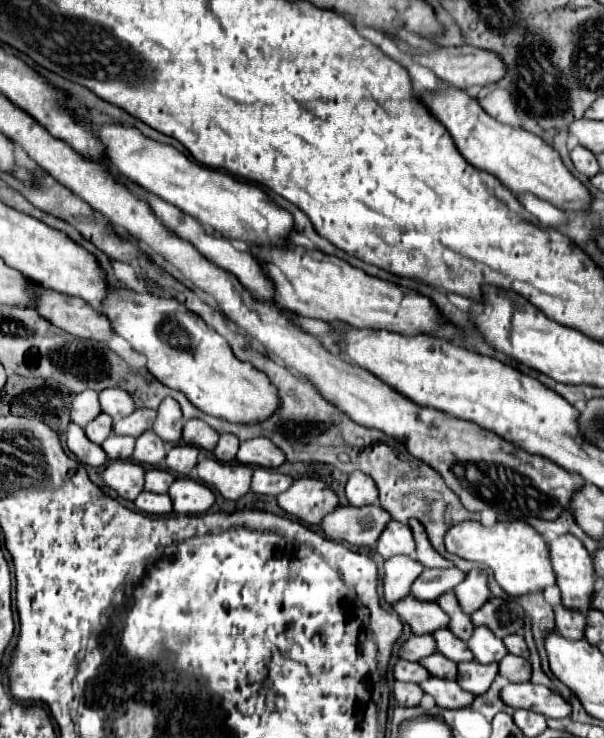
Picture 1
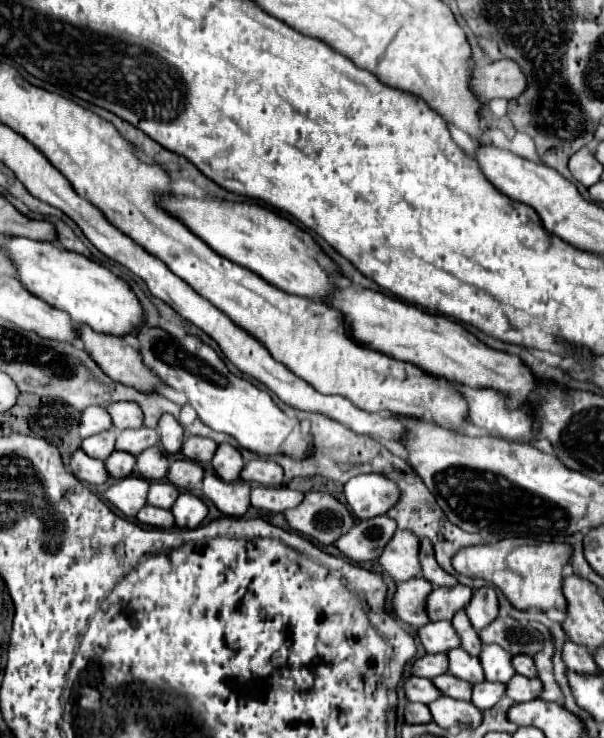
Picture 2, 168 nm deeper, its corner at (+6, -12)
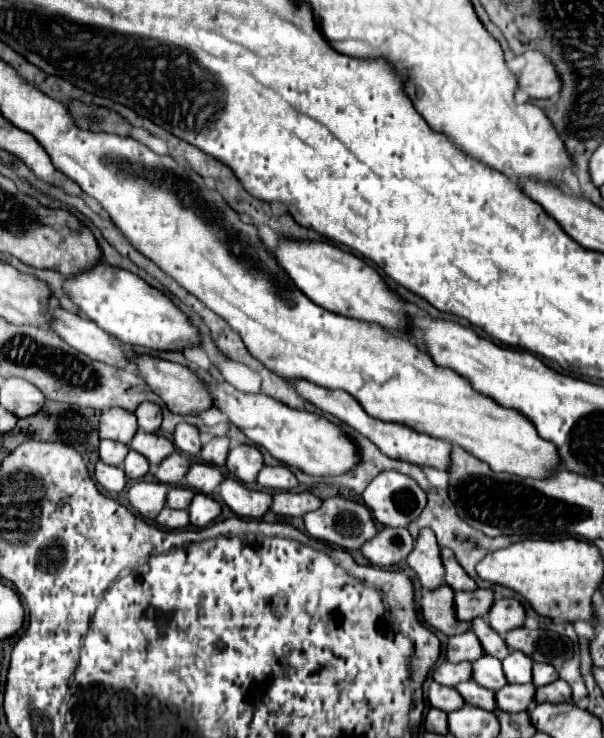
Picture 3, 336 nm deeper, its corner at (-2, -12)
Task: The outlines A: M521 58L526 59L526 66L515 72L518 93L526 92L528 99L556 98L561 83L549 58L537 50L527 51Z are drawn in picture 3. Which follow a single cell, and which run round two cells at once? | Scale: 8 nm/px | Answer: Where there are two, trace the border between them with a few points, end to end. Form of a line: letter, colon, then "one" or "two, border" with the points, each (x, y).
A: one

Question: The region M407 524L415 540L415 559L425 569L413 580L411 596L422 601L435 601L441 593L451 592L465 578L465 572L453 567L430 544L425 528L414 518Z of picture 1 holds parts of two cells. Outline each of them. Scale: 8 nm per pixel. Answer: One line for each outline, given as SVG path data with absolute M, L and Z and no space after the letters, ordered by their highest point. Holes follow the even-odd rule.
M414 518L408 519L407 524L415 540L415 559L425 569L446 569L453 564L446 557L442 557L430 544L425 528Z
M456 567L446 569L424 569L413 580L411 596L422 601L435 601L441 593L451 592L464 580L465 572Z

